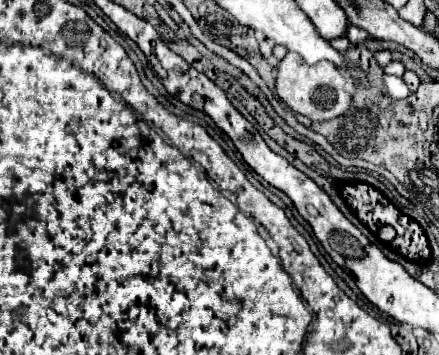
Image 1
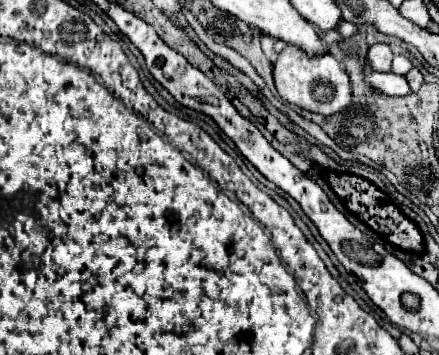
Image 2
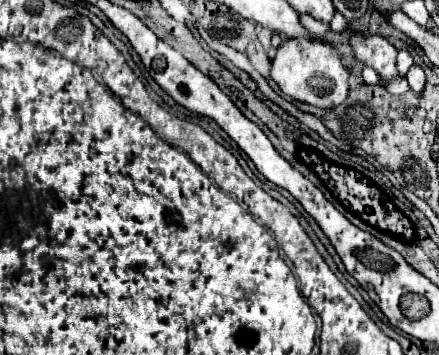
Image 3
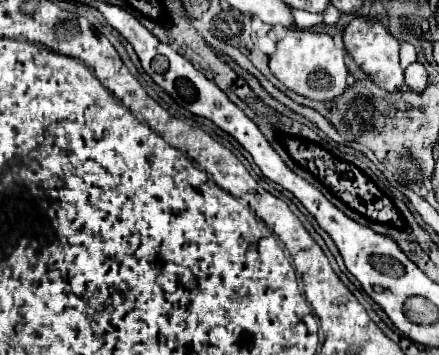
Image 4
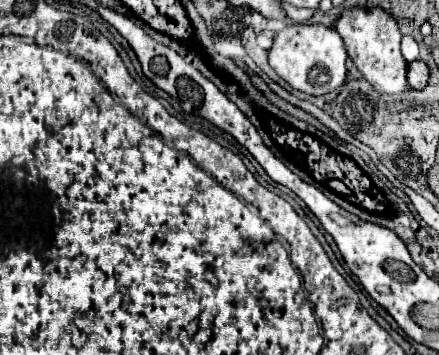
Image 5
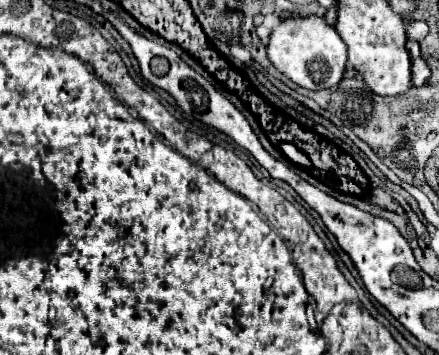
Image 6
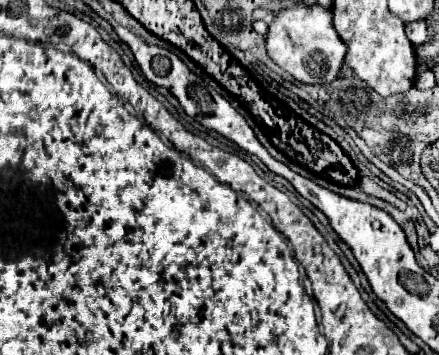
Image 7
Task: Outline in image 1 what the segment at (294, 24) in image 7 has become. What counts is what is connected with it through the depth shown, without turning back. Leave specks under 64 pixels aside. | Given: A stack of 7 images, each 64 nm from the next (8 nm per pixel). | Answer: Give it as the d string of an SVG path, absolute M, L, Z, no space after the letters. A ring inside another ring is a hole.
M288 52L276 68L276 94L286 106L302 116L308 116L310 120L330 120L342 116L352 102L348 80L336 64L332 64L330 60L322 60L312 66L304 62L296 64L296 52Z

